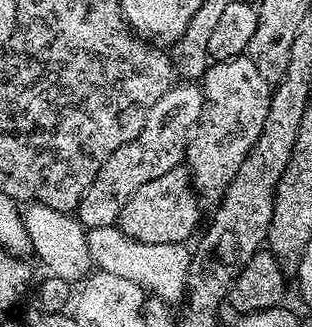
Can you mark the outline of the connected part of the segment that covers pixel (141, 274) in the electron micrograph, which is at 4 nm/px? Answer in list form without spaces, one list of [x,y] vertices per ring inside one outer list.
[[[109,224],[87,231],[88,252],[93,267],[100,272],[120,274],[169,304],[178,306],[186,295],[186,275],[190,272],[191,249],[186,244],[157,244],[130,240],[117,226]]]

